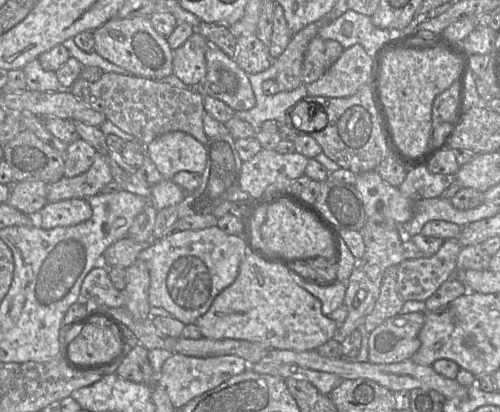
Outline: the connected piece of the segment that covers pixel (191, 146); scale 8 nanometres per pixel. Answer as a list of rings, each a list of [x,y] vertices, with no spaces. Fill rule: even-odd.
[[[181,131],[167,132],[156,137],[146,146],[146,155],[166,180],[171,180],[181,171],[202,174],[207,161],[205,145]]]

